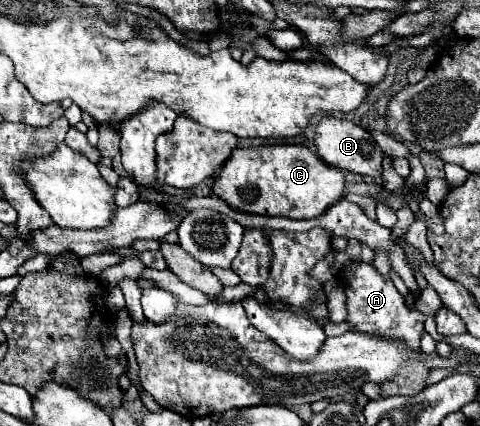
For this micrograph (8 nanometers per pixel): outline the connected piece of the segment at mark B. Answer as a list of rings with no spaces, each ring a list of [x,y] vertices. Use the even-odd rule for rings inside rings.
[[[322,118],[322,122],[316,128],[316,148],[318,154],[324,162],[328,162],[330,166],[336,166],[340,170],[348,170],[360,176],[380,176],[382,174],[382,150],[378,150],[376,140],[372,138],[370,132],[366,132],[360,126],[354,126],[348,120],[340,120],[340,118]]]

